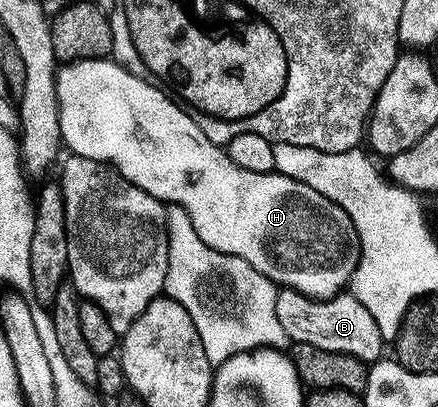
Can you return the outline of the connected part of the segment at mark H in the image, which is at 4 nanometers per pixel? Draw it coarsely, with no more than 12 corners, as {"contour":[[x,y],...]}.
{"contour":[[111,59],[61,67],[62,144],[281,289],[331,300],[353,217],[236,166]]}

